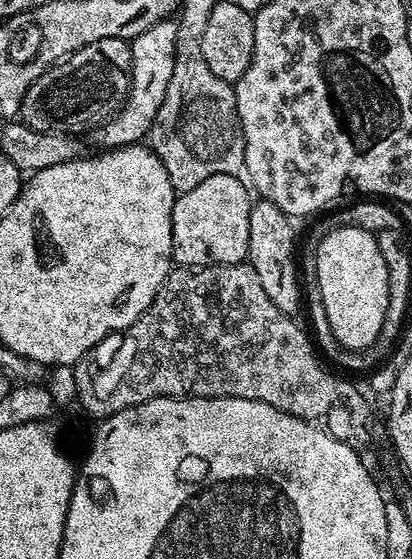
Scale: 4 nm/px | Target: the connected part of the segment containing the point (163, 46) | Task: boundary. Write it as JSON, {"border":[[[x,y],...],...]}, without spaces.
{"border":[[[168,19],[155,23],[149,27],[149,31],[141,31],[141,35],[131,38],[131,92],[109,120],[90,130],[89,138],[98,150],[120,149],[146,142],[150,138],[153,119],[157,119],[157,111],[161,111],[161,103],[165,103],[165,91],[169,91],[169,78],[173,75],[177,51],[178,27],[178,20]]]}

